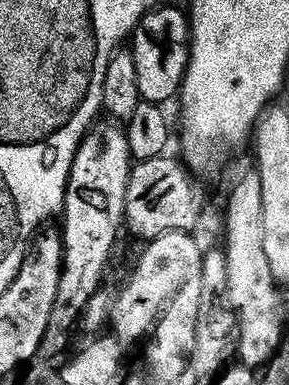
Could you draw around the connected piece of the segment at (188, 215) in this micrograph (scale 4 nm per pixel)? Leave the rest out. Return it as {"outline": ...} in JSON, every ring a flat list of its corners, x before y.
{"outline":[[162,154,157,157,149,158,148,160,141,160,131,165,131,173,127,175,127,185,125,186,125,204,123,206,123,224,125,225,126,231,127,228,135,236,140,236,140,241,146,242,157,238,161,234,166,232,191,232,195,230,195,227,199,224,199,215,203,212,203,200,199,197,199,188,194,184,191,179,193,179,192,173,188,171,186,167,178,159,175,160,173,157,169,156,170,154]]}

